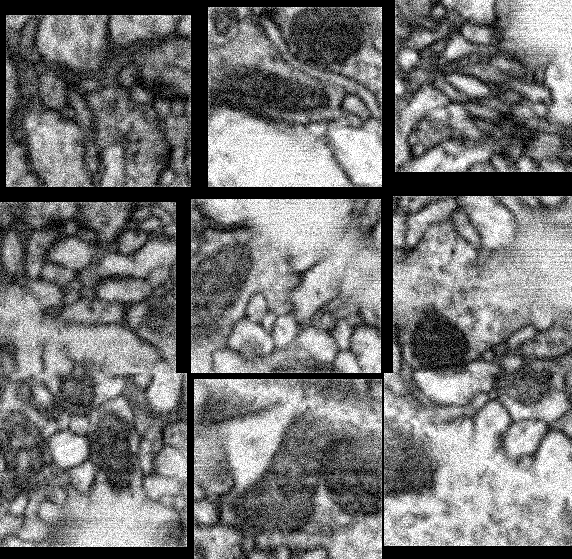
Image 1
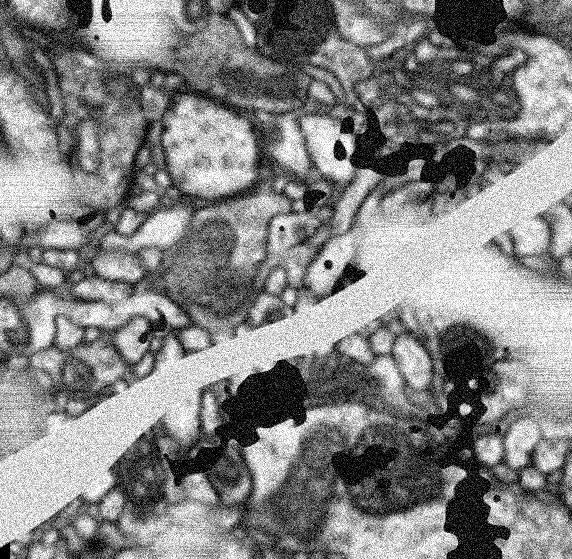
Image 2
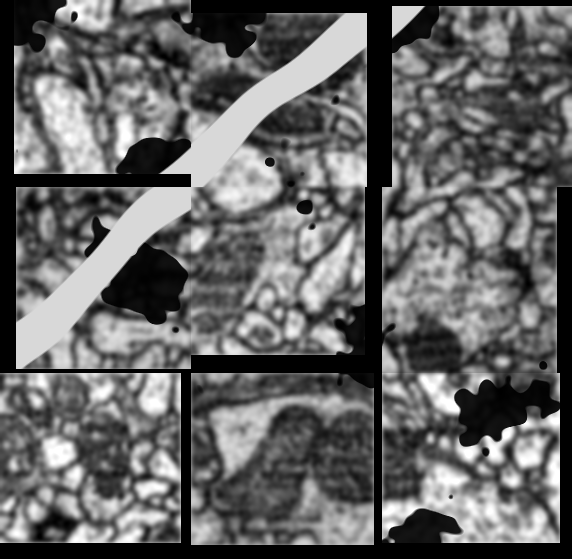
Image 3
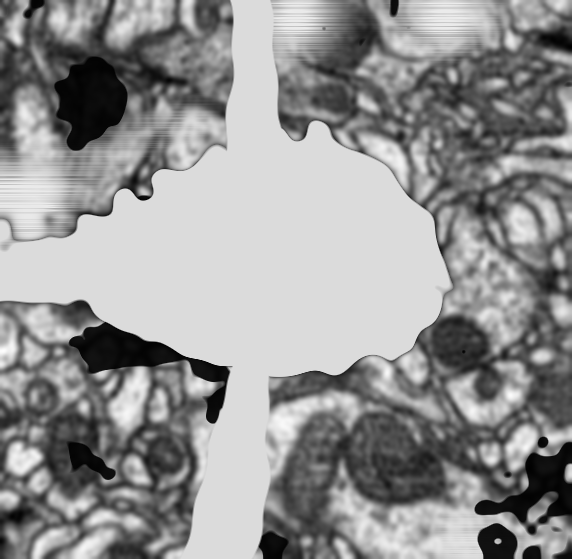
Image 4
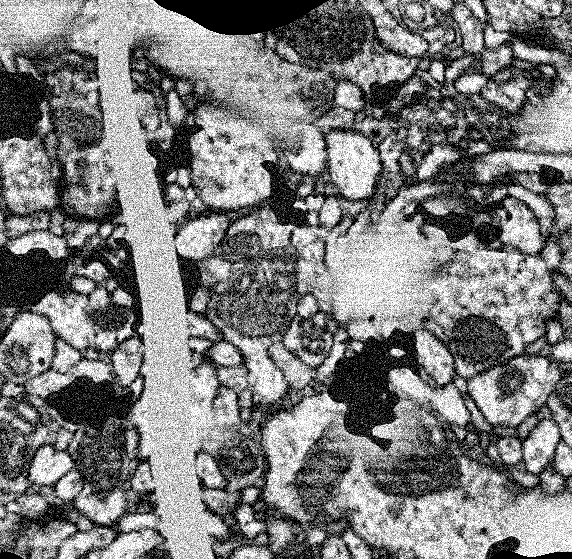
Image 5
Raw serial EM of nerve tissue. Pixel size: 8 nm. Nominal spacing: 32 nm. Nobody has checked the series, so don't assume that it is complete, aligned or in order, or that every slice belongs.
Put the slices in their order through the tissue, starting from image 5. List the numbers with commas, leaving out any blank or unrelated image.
5, 4, 2, 3, 1

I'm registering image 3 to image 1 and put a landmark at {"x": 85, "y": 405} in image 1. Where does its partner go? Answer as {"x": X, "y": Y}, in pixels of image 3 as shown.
{"x": 78, "y": 410}

